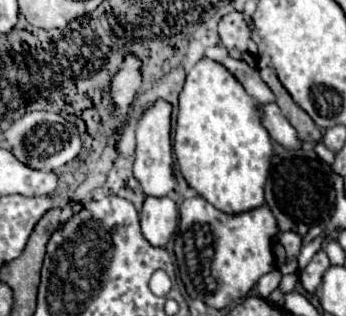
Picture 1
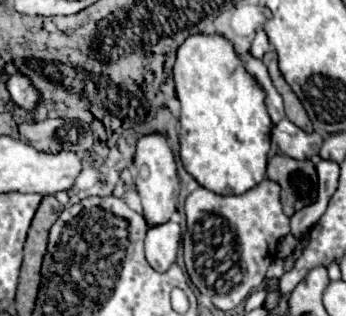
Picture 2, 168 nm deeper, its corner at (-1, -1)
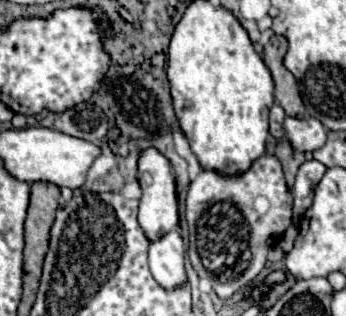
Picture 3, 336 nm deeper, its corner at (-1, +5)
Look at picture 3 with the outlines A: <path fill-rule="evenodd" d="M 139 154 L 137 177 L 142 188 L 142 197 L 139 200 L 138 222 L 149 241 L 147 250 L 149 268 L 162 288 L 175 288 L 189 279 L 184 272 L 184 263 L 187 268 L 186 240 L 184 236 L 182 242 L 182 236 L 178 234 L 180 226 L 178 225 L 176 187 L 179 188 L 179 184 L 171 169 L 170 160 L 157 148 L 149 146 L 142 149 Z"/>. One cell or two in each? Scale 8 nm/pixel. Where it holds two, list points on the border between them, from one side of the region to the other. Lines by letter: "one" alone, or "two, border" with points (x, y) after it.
A: two, border (177, 229), (172, 228), (156, 239), (149, 241)

